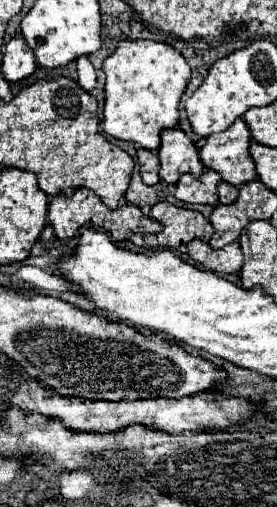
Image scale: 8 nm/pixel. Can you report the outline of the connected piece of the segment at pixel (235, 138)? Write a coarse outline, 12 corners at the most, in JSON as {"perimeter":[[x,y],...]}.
{"perimeter":[[238,118],[200,148],[206,168],[240,186],[256,180],[250,130]]}

